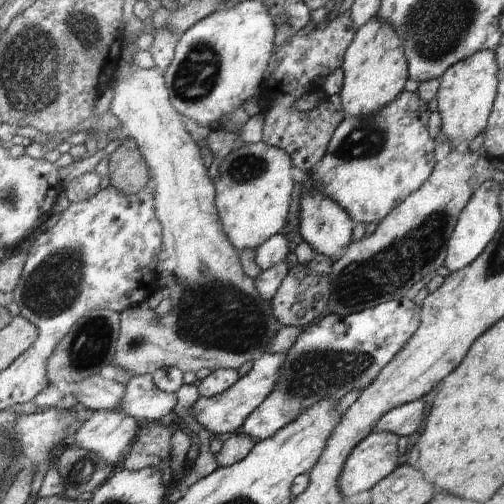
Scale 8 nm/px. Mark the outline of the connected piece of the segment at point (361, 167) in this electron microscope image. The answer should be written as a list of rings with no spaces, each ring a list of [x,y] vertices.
[[[402,90],[388,105],[380,106],[375,112],[369,114],[355,115],[354,117],[345,115],[342,121],[337,125],[337,128],[333,131],[331,138],[326,146],[325,154],[321,157],[321,160],[312,166],[312,169],[307,173],[313,188],[319,189],[325,196],[332,198],[345,212],[349,215],[349,218],[355,223],[367,224],[368,222],[379,222],[386,214],[389,214],[393,210],[394,206],[397,206],[402,200],[405,200],[409,194],[414,190],[417,190],[418,186],[421,186],[422,182],[429,176],[433,165],[436,163],[434,157],[434,142],[429,136],[427,130],[429,111],[427,110],[427,104],[416,96],[415,92]]]

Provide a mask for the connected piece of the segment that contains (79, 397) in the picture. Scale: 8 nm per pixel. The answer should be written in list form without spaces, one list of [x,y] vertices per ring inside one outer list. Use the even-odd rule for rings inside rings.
[[[93,375],[72,386],[73,394],[77,402],[83,403],[91,411],[115,411],[120,405],[122,396],[125,394],[126,386],[103,375]]]

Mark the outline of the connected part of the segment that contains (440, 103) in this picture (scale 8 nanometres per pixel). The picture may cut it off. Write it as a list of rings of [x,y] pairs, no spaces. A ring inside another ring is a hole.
[[[481,49],[459,62],[453,63],[438,78],[436,92],[440,131],[447,137],[451,150],[465,144],[482,132],[497,88],[497,65],[494,51]]]

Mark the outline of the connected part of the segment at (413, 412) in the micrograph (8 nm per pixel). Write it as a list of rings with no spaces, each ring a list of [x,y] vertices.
[[[421,399],[392,408],[379,418],[372,430],[389,431],[398,437],[409,436],[419,428],[419,424],[423,420],[423,408],[425,408],[425,404]]]

